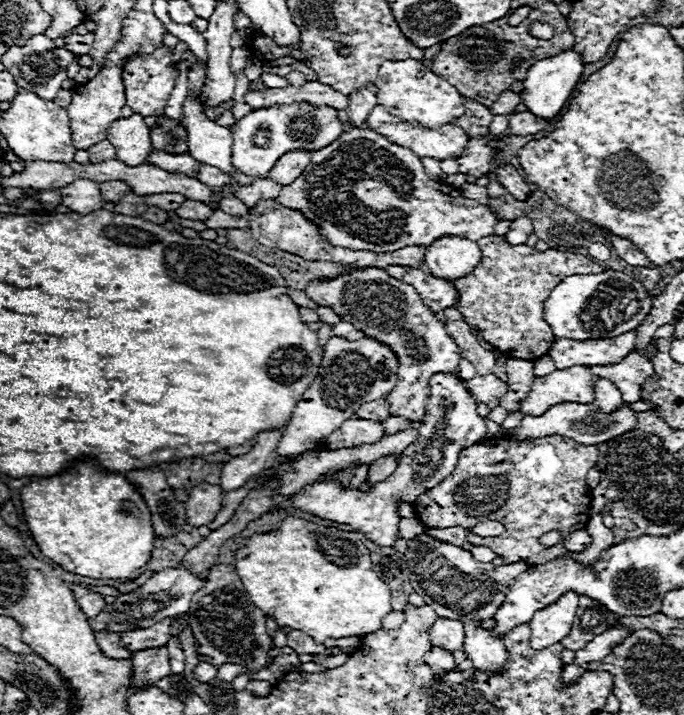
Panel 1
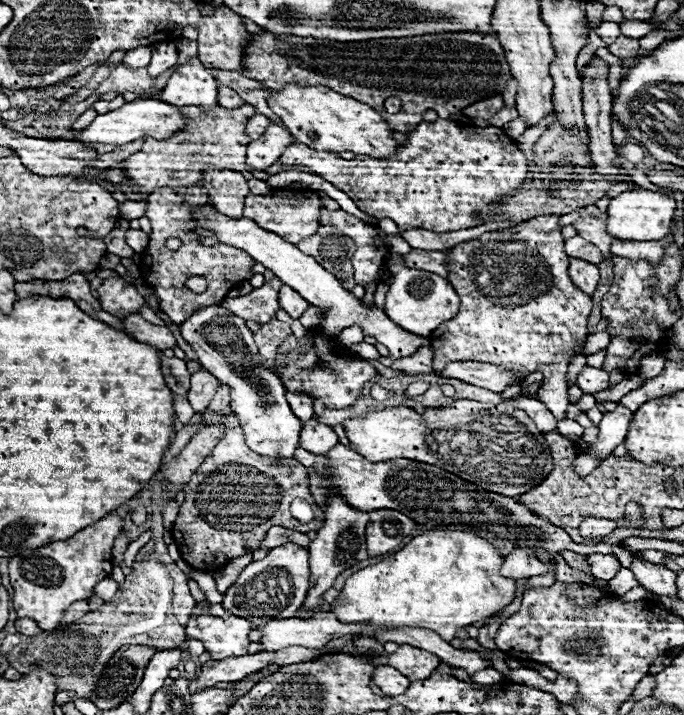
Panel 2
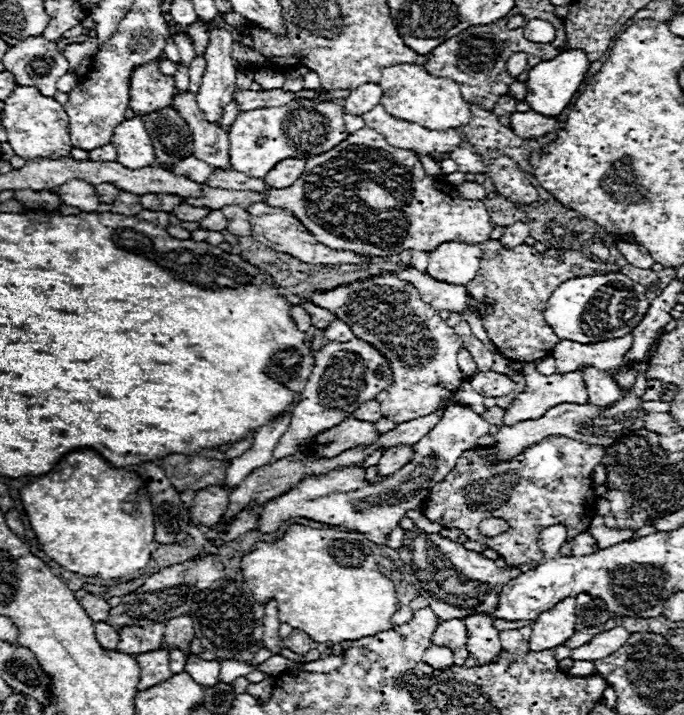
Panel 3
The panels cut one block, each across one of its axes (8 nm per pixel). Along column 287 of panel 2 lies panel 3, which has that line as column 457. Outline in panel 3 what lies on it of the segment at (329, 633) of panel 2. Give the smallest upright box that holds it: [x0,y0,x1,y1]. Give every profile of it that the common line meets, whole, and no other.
[432,618,466,648]

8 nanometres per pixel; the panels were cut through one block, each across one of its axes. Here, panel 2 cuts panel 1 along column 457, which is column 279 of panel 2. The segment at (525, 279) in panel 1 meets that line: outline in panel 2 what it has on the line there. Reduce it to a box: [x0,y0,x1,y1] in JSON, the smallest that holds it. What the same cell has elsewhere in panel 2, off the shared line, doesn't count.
[222,278,282,324]

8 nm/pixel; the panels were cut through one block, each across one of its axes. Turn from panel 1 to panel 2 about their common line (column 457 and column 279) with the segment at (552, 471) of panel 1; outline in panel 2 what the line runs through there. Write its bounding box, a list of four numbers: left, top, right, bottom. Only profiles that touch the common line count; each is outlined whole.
[172,410,322,570]

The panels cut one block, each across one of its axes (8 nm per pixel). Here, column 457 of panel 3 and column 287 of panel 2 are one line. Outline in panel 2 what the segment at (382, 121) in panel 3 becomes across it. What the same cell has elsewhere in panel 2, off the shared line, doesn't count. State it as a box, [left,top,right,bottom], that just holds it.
[246,122,294,170]

